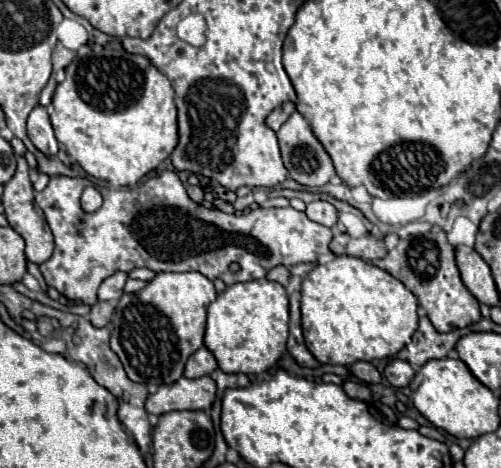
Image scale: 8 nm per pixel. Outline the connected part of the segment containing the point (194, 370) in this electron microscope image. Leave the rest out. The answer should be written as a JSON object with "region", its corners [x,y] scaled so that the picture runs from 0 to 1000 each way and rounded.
{"region":[[[401,739],[393,752],[385,752],[369,778],[369,803],[373,808],[397,808],[409,799],[421,799],[433,786],[429,761],[413,748],[413,739]]]}

